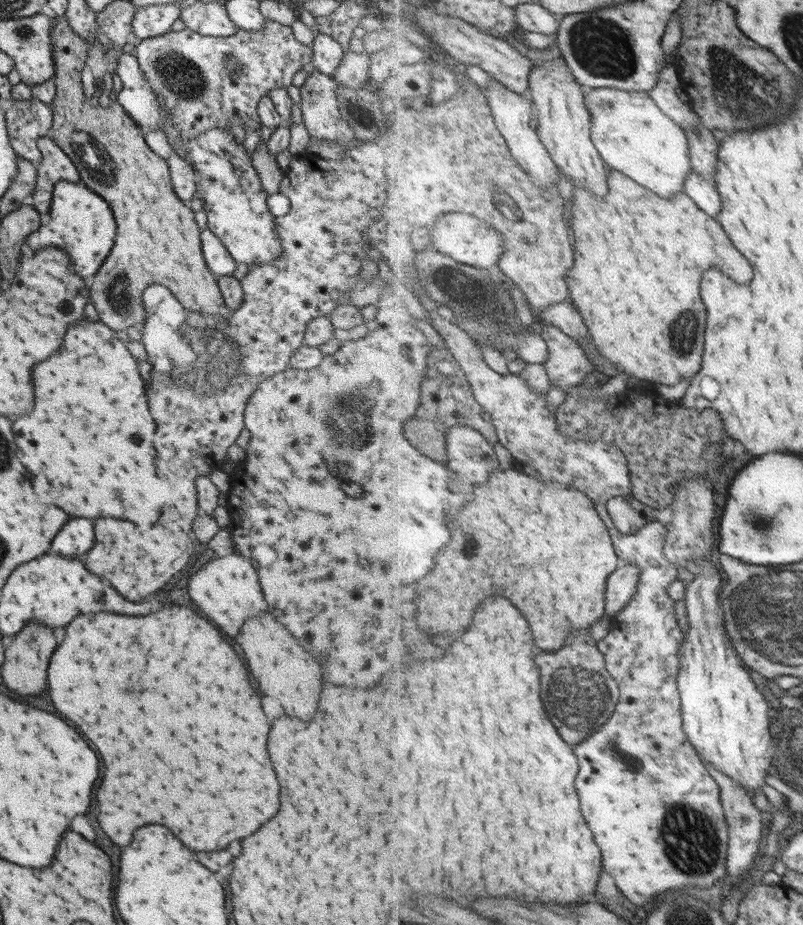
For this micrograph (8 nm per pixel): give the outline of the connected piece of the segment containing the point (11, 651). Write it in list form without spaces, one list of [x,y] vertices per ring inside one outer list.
[[[27,621],[16,635],[8,638],[4,643],[4,659],[1,666],[1,678],[5,686],[21,696],[37,694],[45,688],[45,674],[47,662],[51,652],[57,646],[55,630],[37,621]]]

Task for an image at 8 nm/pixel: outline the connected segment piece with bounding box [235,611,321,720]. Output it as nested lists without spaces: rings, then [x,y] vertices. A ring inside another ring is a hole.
[[[268,611],[259,616],[245,619],[235,642],[241,646],[247,668],[257,680],[259,690],[267,696],[273,696],[283,706],[285,714],[301,720],[309,720],[317,710],[317,698],[321,688],[321,668],[309,652],[305,652],[295,637]]]

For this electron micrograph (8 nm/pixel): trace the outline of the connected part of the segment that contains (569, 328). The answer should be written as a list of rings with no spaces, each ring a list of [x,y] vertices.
[[[572,298],[571,301],[567,300],[567,302],[558,302],[548,306],[542,312],[541,318],[546,320],[548,324],[559,327],[565,331],[565,334],[577,340],[583,348],[587,348],[590,332],[583,315]]]

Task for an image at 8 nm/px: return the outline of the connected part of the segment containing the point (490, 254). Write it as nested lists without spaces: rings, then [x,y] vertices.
[[[459,212],[451,214],[449,224],[441,226],[437,230],[437,236],[433,232],[433,244],[439,252],[449,254],[449,256],[453,254],[453,258],[457,262],[487,271],[496,271],[497,262],[505,250],[503,248],[503,236],[497,230],[493,230],[491,226],[487,226],[475,216],[459,214]]]

